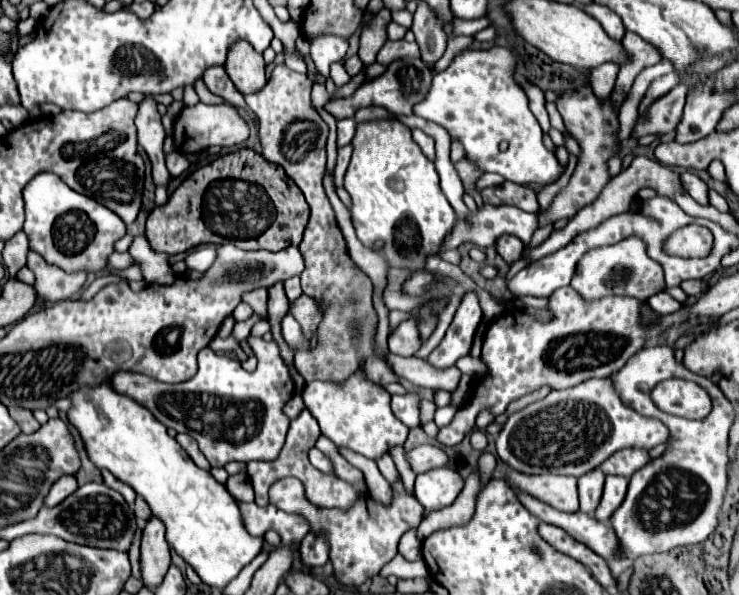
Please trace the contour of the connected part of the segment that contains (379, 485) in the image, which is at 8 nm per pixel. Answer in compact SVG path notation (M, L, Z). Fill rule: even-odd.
M340 449L340 453L348 459L350 465L354 465L356 469L360 469L360 471L364 473L366 487L368 487L368 491L370 491L370 497L372 497L374 501L386 505L386 507L392 505L392 499L394 499L394 495L392 495L392 485L384 479L384 475L380 473L378 465L376 465L374 461L366 459L366 457L362 457L362 455L354 455L354 453L346 451L346 449Z

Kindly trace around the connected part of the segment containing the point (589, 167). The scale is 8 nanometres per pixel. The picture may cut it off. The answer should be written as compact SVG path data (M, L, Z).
M582 87L578 91L570 91L566 95L558 97L558 111L564 119L564 125L568 127L568 131L576 137L576 141L582 147L582 159L578 161L578 167L570 179L570 185L556 195L552 207L546 213L540 213L540 225L546 223L554 223L562 217L570 219L570 215L576 215L578 209L590 205L600 191L606 187L606 183L610 181L608 169L606 169L606 161L612 157L614 151L618 151L618 143L614 139L614 133L618 129L618 119L616 113L610 107L610 101L600 103L590 87Z

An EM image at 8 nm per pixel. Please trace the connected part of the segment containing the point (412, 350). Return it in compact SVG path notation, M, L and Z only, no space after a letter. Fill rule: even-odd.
M410 317L410 319L402 321L402 323L392 331L392 335L388 337L388 349L390 349L392 353L404 355L404 357L416 355L416 351L424 345L424 339L420 337L418 325L420 325L420 319L418 319L418 317Z

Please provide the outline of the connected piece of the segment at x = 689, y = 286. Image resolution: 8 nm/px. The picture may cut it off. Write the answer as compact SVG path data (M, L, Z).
M694 279L692 281L682 281L680 287L684 289L686 295L698 297L698 295L702 295L706 291L706 281L694 281Z

